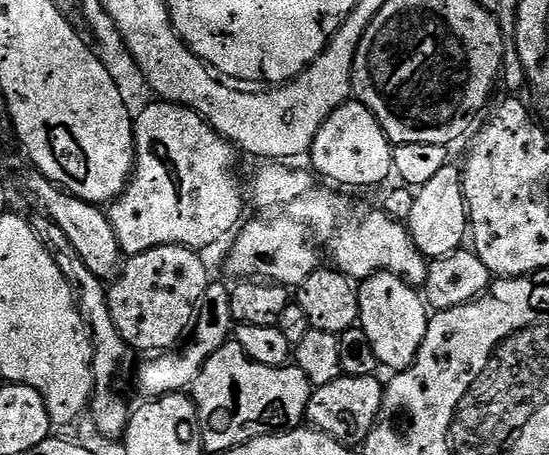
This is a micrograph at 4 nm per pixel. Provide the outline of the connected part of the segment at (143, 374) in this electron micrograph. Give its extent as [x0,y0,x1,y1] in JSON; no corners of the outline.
[136,282,234,398]

